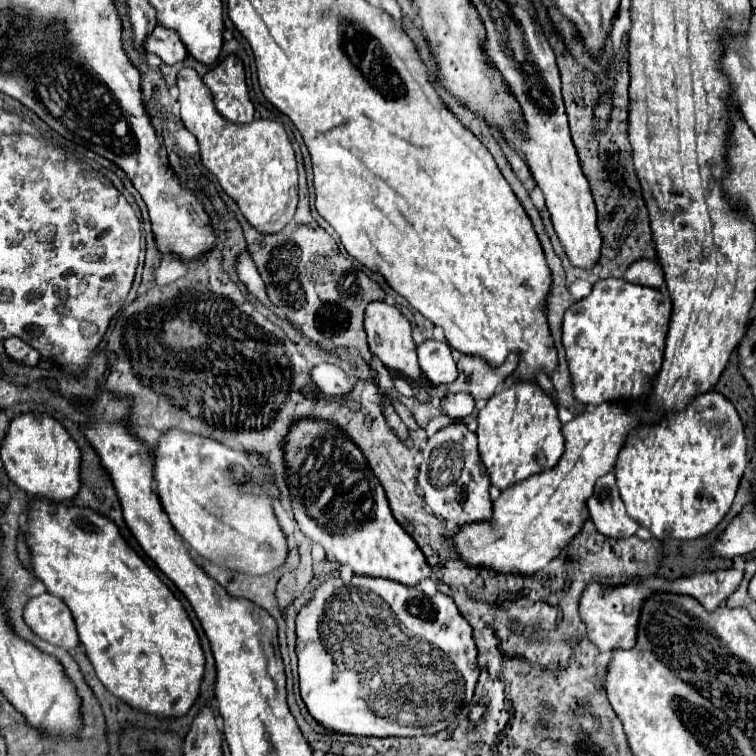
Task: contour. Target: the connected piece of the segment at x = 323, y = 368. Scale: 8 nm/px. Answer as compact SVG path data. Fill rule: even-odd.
M320 363L312 369L314 383L326 393L326 395L348 395L354 387L352 379L336 365Z

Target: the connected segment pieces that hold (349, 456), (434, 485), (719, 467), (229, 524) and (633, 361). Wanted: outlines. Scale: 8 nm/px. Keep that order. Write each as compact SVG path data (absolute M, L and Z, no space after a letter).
M320 419L294 423L284 445L284 465L300 531L326 551L332 551L338 563L350 565L356 575L386 577L410 587L430 577L430 565L414 539L394 519L386 493L368 467L364 453L340 427L320 423Z
M452 423L440 431L436 431L422 449L422 465L418 473L418 485L424 491L424 501L428 509L442 517L444 521L452 521L458 527L466 523L480 523L492 517L492 501L488 497L490 477L482 475L482 461L478 453L476 433L470 433L466 425Z
M718 391L700 393L686 409L666 413L656 423L642 423L630 431L614 465L620 497L628 515L650 529L656 539L696 539L708 535L728 513L747 464L747 441L734 405Z
M174 427L172 431L162 433L154 445L152 455L160 505L192 553L252 575L266 575L284 563L288 545L272 511L272 493L278 497L278 489L272 485L268 465L264 461L254 467L248 459L248 453L234 451L208 437L190 437L190 433L176 431Z
M626 279L594 283L592 293L566 311L562 325L574 399L590 407L620 399L628 403L648 401L652 391L646 391L646 385L654 381L662 365L670 311L672 301L666 291L632 285Z

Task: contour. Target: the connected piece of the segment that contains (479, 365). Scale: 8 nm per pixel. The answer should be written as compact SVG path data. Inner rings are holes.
M512 353L508 355L508 361L502 363L500 367L488 367L488 363L484 363L484 359L476 359L476 355L462 355L464 359L458 359L458 379L444 387L432 387L428 385L428 391L436 397L446 397L448 393L470 393L476 401L486 401L490 395L494 395L494 391L508 379L508 375L512 375L512 371L516 371L520 355Z

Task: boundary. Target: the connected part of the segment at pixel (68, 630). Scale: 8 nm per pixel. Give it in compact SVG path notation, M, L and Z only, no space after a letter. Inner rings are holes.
M50 593L30 599L24 607L24 621L40 639L62 649L72 649L80 639L72 613L60 601L62 599L52 597Z

